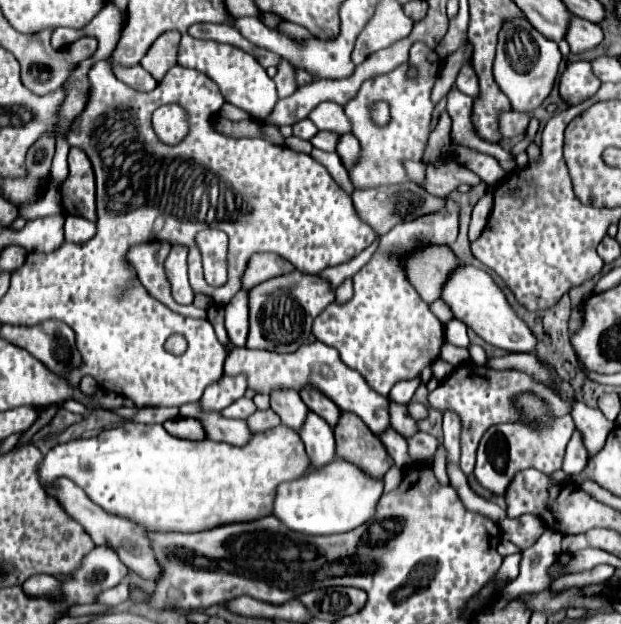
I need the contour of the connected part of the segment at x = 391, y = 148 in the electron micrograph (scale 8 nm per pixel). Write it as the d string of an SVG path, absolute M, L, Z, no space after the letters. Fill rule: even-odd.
M422 42L414 43L409 50L408 63L398 65L396 71L376 75L362 83L358 95L344 105L346 115L352 121L352 133L360 141L360 163L350 171L354 187L376 187L388 183L400 183L406 179L406 171L402 167L404 159L420 161L424 153L424 145L428 141L428 127L434 111L434 103L430 101L430 91L438 75L438 55L428 49ZM414 65L418 69L416 77L408 77L408 69ZM378 101L386 101L390 107L390 121L384 127L378 127L372 121L372 105Z

